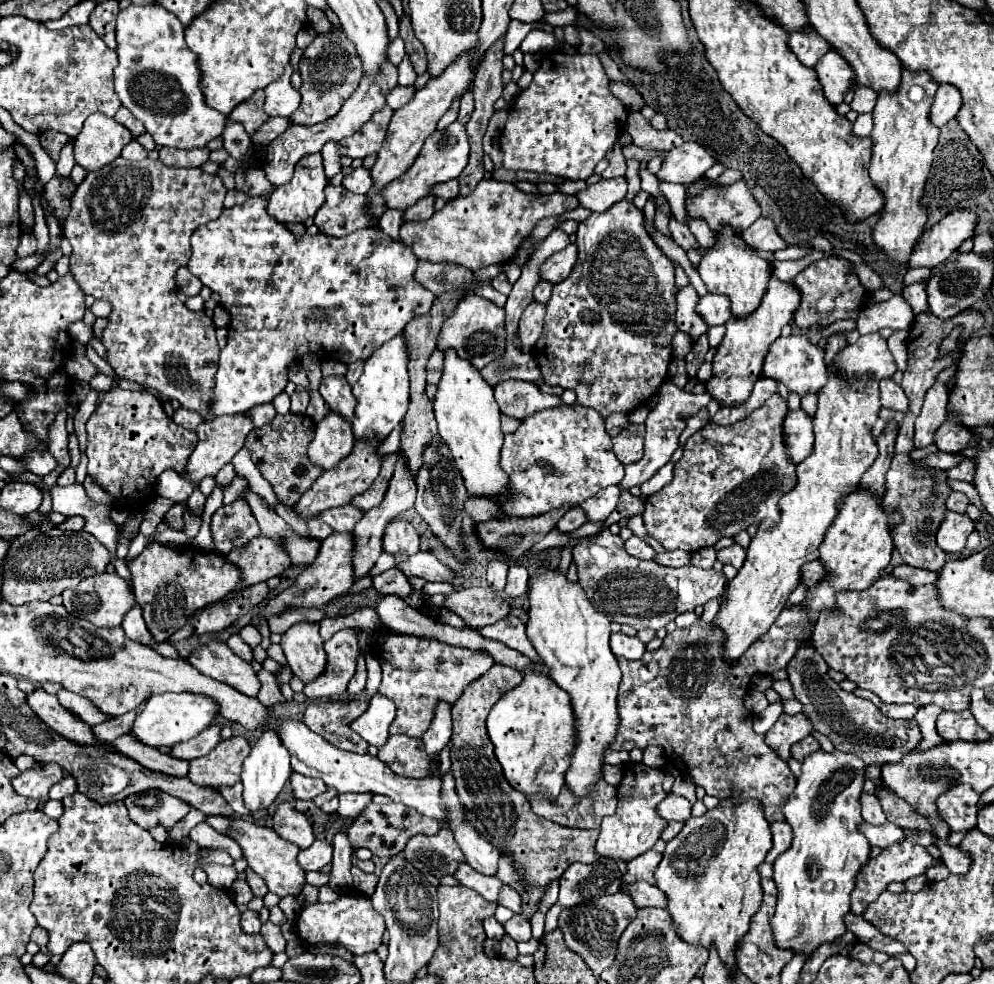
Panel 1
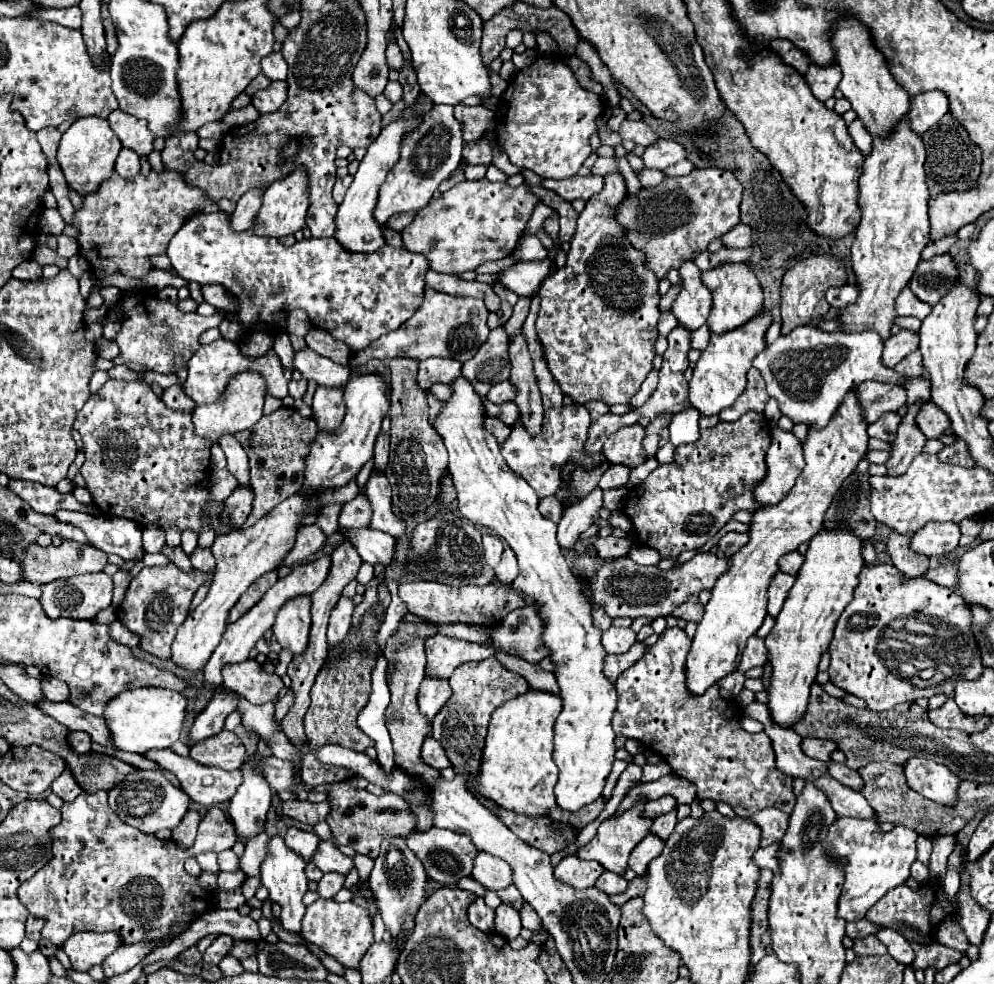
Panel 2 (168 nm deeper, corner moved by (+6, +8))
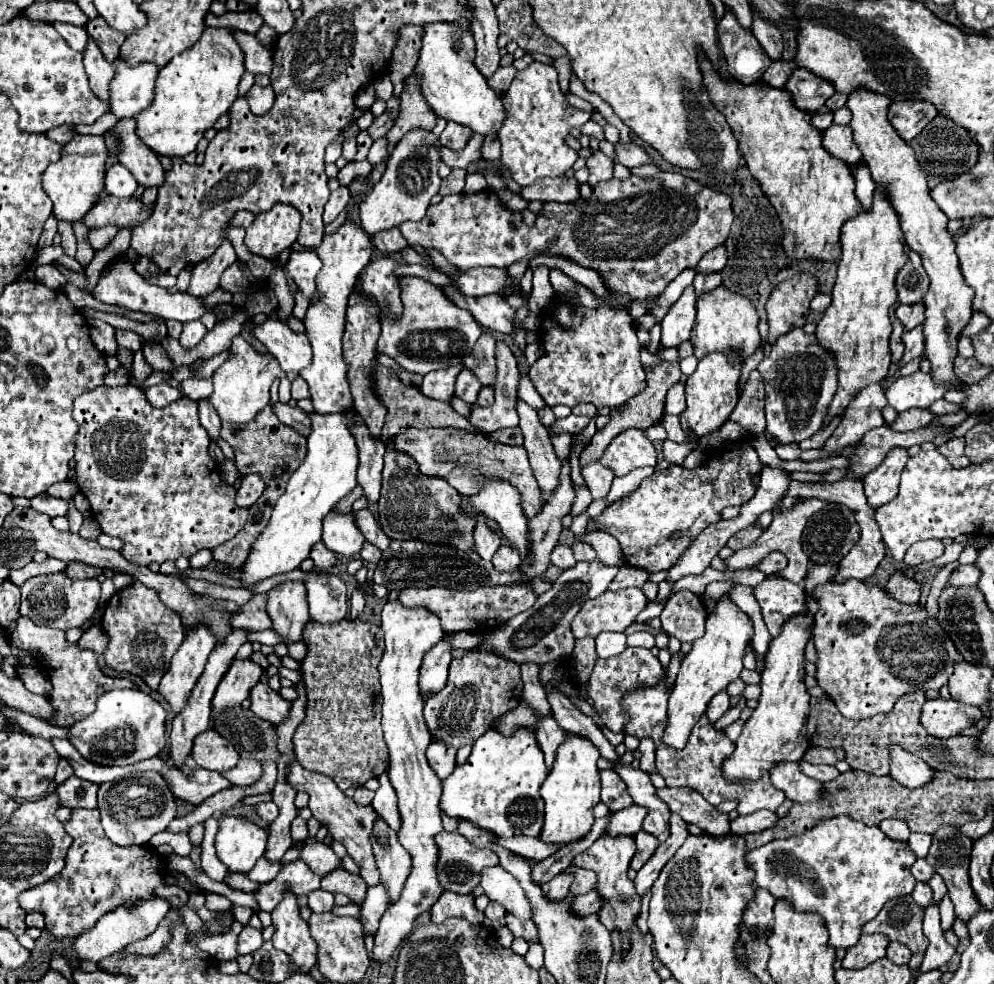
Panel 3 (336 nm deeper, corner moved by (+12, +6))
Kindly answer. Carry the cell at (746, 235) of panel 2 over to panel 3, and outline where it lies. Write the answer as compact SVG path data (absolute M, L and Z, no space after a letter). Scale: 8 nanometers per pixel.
M721 245L721 247L713 249L711 253L707 253L707 255L699 261L695 273L717 273L717 271L721 271L721 269L725 267L725 263L727 263L727 251L725 251L725 247Z

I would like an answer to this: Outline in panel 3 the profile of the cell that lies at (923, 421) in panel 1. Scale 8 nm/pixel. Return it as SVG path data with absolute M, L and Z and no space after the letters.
M891 449L891 453L885 457L885 461L865 475L863 487L867 495L869 507L877 509L879 505L885 505L887 501L893 501L899 491L899 477L909 461L907 449Z

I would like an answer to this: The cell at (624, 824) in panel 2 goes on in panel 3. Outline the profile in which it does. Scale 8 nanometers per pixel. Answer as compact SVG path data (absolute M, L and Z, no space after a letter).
M599 837L587 851L579 853L573 859L575 867L581 869L591 869L597 873L597 883L595 883L595 891L601 897L603 905L597 913L599 921L609 929L617 929L619 931L619 939L621 939L621 953L623 957L627 955L627 949L631 949L631 927L635 923L635 917L639 915L639 907L641 907L641 899L635 893L635 885L633 881L627 877L629 871L629 861L635 853L635 841L633 837Z

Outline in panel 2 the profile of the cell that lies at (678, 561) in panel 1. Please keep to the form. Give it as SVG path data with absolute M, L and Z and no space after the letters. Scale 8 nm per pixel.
M633 545L629 551L629 557L639 565L657 565L661 561L661 555L657 555L657 551L641 545Z

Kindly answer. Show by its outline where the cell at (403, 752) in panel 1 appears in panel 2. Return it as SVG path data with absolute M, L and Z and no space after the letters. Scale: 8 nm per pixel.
M431 735L425 737L425 743L423 743L423 747L421 747L421 759L423 759L429 767L433 767L433 769L437 769L437 771L441 771L441 769L445 769L445 767L451 765L449 759L447 759L447 755L445 755L445 751L443 751L443 747L441 747Z

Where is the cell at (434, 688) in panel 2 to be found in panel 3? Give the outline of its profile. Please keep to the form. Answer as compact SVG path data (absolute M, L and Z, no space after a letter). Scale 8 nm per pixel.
M441 639L435 647L431 647L425 653L421 665L421 681L419 681L423 697L431 697L445 687L449 663L453 659L451 653L453 653L453 645L445 639Z

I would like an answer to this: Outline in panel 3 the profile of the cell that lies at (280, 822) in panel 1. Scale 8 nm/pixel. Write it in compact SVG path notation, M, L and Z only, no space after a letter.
M307 843L303 849L301 849L301 859L319 875L319 877L325 877L327 873L331 873L333 869L337 869L341 865L339 857L333 853L333 849L329 845L323 845L323 843Z

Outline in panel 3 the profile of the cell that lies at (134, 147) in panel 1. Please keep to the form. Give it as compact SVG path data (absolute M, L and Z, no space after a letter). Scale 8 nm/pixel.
M113 165L109 171L107 171L107 177L105 177L105 187L111 195L115 197L131 197L137 189L137 181L135 177L129 173L129 169L125 169L123 165Z

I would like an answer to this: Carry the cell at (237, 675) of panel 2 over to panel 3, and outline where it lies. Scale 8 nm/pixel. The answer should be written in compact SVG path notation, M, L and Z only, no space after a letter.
M257 683L251 689L251 711L269 721L271 725L279 725L279 721L287 719L287 713L291 711L291 703L285 701L279 693L275 693L267 683Z

